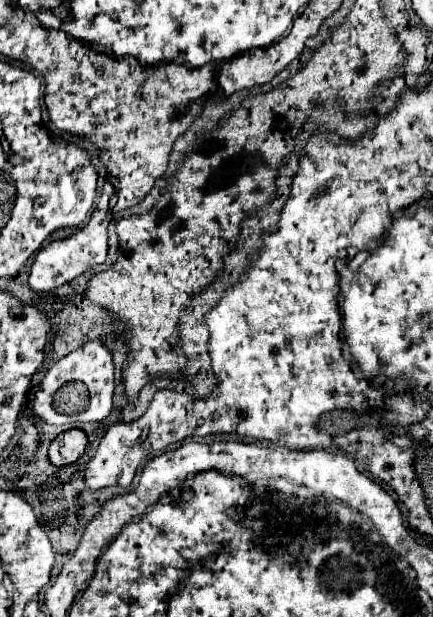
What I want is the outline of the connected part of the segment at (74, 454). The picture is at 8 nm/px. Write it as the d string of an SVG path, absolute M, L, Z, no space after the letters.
M78 428L66 430L52 440L52 444L50 444L50 462L56 464L56 466L72 464L84 454L86 444L88 444L88 438L86 438L84 430L78 430Z

